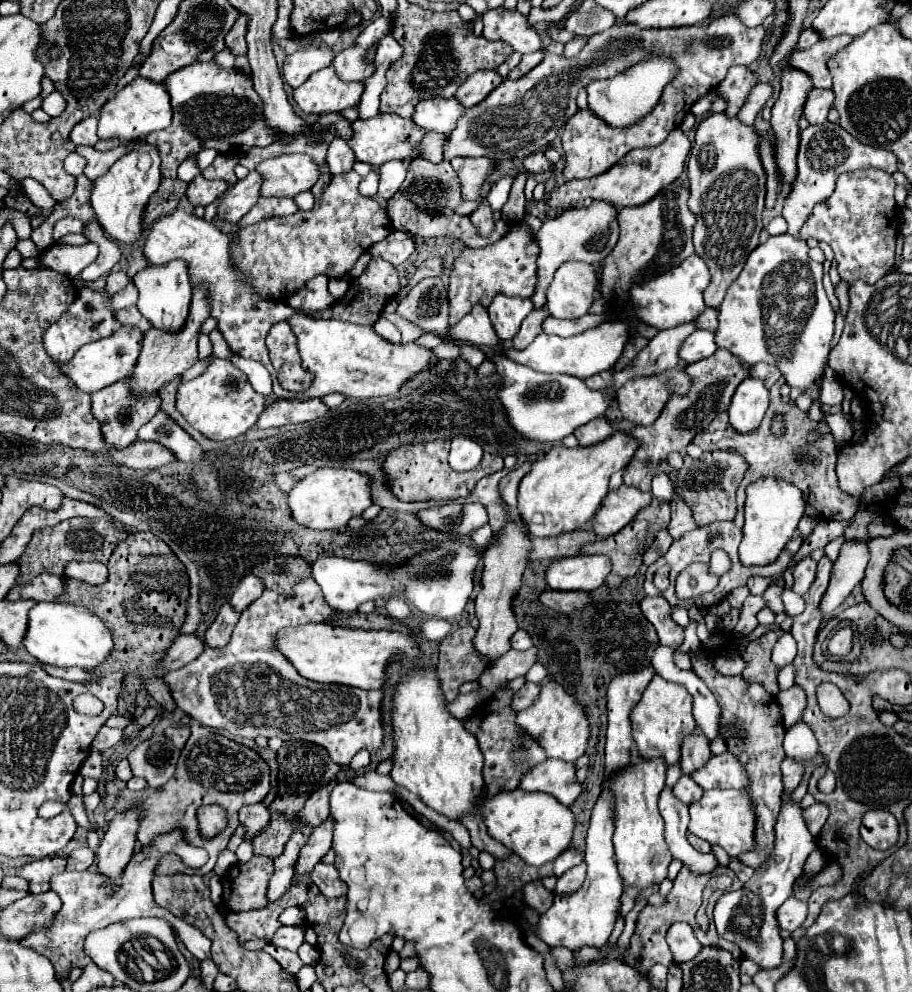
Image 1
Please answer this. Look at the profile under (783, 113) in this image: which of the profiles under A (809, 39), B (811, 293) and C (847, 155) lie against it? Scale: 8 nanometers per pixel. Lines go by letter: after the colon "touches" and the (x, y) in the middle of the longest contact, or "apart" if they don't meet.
A: apart
B: apart
C: touches (796, 158)

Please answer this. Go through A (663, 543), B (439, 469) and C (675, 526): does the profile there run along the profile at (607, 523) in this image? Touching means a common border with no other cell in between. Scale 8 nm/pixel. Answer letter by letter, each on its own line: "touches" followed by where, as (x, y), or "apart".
A: apart
B: apart
C: apart

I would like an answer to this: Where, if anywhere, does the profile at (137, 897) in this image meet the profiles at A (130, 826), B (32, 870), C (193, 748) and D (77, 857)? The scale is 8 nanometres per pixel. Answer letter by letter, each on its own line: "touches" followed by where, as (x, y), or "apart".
A: touches (115, 879)
B: touches (52, 876)
C: touches (164, 832)
D: touches (78, 871)

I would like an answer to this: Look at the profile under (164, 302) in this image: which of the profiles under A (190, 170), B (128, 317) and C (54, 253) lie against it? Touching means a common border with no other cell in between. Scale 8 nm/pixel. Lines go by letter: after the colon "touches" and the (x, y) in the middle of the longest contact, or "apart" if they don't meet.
A: apart
B: touches (144, 316)
C: apart

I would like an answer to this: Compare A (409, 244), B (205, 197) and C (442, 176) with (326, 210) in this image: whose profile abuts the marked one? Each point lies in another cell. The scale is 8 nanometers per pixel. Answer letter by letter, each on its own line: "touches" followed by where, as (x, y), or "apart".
A: touches (381, 240)
B: apart
C: touches (388, 217)

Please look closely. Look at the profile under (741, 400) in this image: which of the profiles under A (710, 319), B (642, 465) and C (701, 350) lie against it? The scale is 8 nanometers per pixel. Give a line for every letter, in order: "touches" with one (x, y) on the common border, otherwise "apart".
A: apart
B: touches (734, 392)
C: apart

